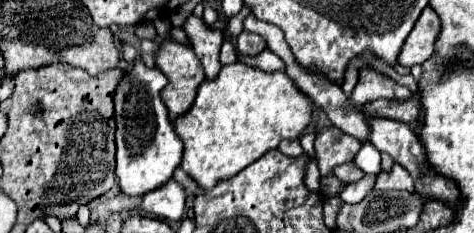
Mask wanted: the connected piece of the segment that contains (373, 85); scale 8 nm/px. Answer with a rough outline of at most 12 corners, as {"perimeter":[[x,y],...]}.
{"perimeter":[[363,67],[349,105],[361,109],[373,97],[407,101],[413,93]]}

